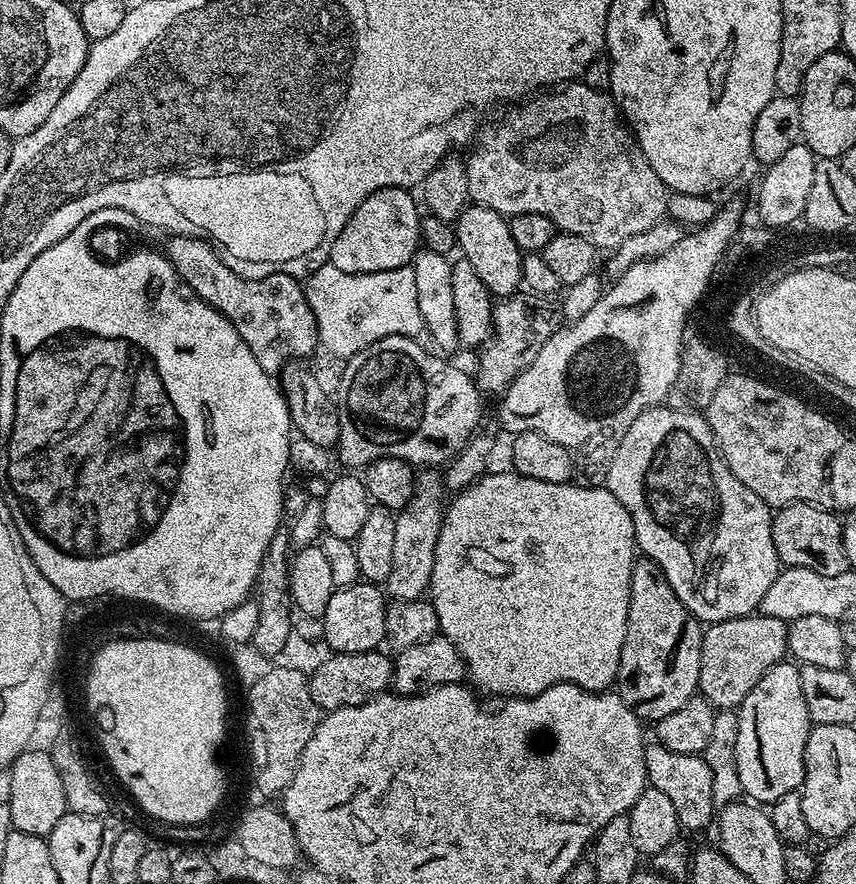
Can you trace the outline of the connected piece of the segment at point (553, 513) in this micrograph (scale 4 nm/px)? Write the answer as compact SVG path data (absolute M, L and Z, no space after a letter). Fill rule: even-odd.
M515 470L493 472L481 476L475 483L458 492L456 501L447 505L444 525L438 534L438 546L434 546L434 570L430 585L430 602L438 614L440 632L458 650L464 660L467 679L477 693L495 698L527 698L542 694L555 684L577 684L588 692L602 692L616 683L618 662L622 654L622 642L626 638L626 622L630 606L630 574L632 561L637 555L636 535L630 514L607 486L583 488L575 482L555 484L538 482L538 478L519 476Z

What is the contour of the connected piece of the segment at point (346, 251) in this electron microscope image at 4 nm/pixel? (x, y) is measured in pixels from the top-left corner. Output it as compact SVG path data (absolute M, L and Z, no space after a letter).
M383 188L370 194L370 198L366 198L366 202L362 202L354 214L350 214L346 226L342 226L342 234L334 238L328 260L338 266L338 270L346 270L346 274L385 272L409 267L422 244L422 212L417 197L412 195L407 188Z

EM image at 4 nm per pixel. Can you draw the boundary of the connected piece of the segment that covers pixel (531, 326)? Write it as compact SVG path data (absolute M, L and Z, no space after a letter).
M517 292L503 297L493 307L493 337L477 353L479 356L474 371L476 384L483 393L503 393L509 382L537 357L541 346L552 335L552 312L545 302L541 295Z

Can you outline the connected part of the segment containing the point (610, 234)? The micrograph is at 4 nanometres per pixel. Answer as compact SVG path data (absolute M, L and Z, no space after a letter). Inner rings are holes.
M565 82L551 90L541 91L531 98L525 99L519 106L512 106L512 109L501 120L487 124L485 123L479 129L474 140L474 147L471 149L473 152L466 156L468 198L471 203L486 206L490 210L499 212L505 218L522 214L544 215L559 231L578 234L578 238L586 238L586 242L590 242L597 250L604 250L604 248L615 250L619 244L626 242L626 238L634 238L634 234L642 234L642 230L650 230L650 226L665 219L670 190L664 185L662 178L658 178L658 174L654 174L654 166L650 166L650 162L646 162L646 154L642 154L640 144L633 136L632 129L622 119L620 109L616 107L616 101L607 91L592 88L583 82Z

